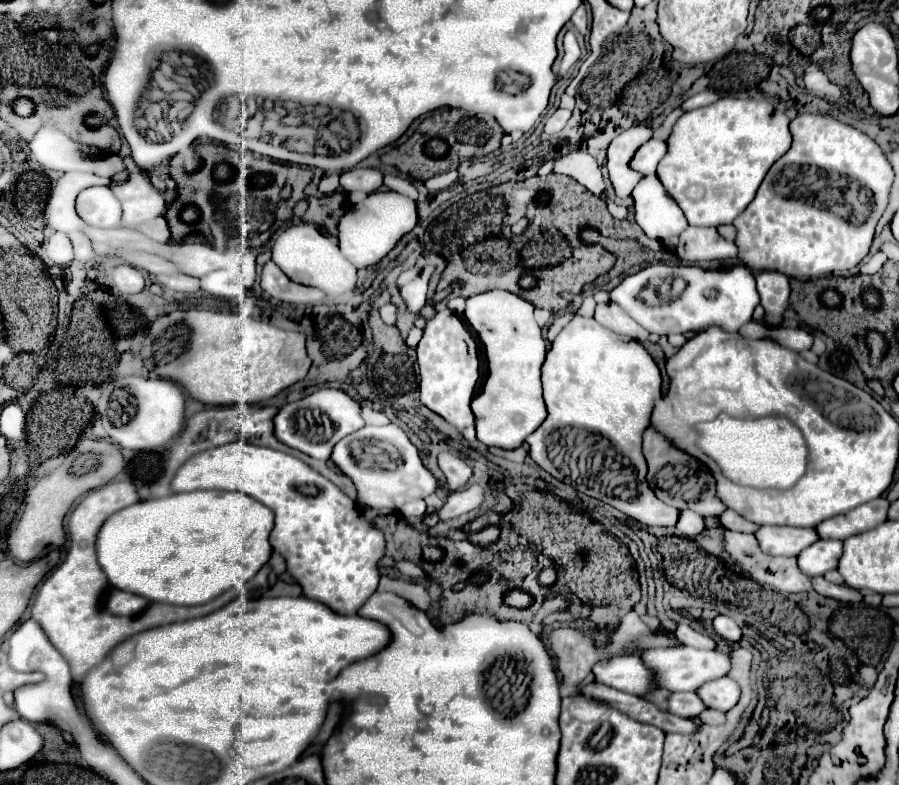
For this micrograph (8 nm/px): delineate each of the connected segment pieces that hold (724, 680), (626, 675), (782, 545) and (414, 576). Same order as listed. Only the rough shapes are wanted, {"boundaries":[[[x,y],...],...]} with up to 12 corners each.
{"boundaries":[[[728,676],[696,690],[708,708],[726,712],[738,702],[740,688]],[[638,654],[600,660],[598,682],[634,696],[656,688]],[[760,526],[760,550],[798,556],[818,540],[814,528]],[[398,562],[396,568],[406,580],[426,578],[412,562]]]}

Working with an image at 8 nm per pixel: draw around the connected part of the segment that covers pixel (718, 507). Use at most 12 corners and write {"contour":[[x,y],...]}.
{"contour":[[654,428],[642,436],[648,482],[698,514],[718,516],[714,478]]}

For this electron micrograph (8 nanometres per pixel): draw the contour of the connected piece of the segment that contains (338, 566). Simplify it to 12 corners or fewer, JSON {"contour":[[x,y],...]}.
{"contour":[[246,440],[190,456],[172,492],[242,492],[306,598],[352,616],[384,536],[302,460]]}

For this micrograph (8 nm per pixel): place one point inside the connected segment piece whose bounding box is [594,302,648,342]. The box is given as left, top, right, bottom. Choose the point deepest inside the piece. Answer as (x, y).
(610, 315)

